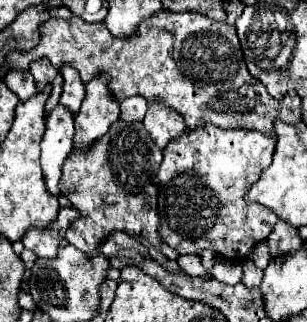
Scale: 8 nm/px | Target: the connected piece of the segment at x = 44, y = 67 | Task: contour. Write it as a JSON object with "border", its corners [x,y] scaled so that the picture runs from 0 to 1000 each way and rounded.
{"border":[[[134,180],[134,186],[121,186],[121,193],[101,193],[94,224],[107,230],[127,286],[134,286],[147,267],[160,267],[160,261],[166,261],[166,273],[173,273],[166,304],[153,311],[153,329],[147,329],[147,342],[153,342],[153,354],[160,354],[160,348],[186,329],[186,311],[192,311],[192,292],[199,292],[199,267],[205,267],[205,242],[199,242],[199,230],[192,230],[186,217],[173,217],[173,205],[166,205],[166,193],[160,193],[153,180]]]}

